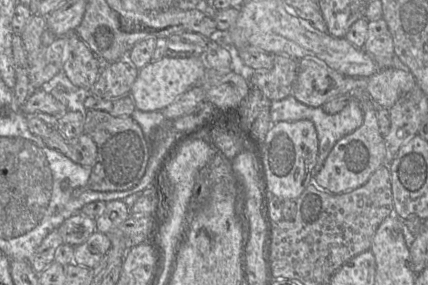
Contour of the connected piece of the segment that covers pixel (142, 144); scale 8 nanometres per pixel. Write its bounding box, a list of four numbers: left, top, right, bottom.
[84,110,166,191]

